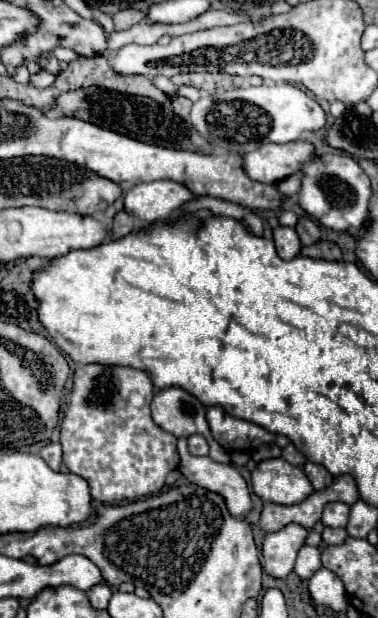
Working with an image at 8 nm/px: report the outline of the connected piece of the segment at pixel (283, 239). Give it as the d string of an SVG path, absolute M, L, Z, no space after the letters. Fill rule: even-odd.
M278 225L274 229L274 243L276 243L276 251L282 259L292 259L300 253L302 245L300 245L300 237L292 227L282 227Z

